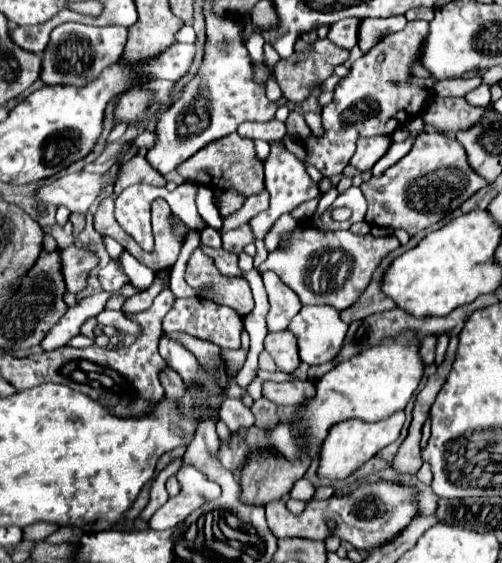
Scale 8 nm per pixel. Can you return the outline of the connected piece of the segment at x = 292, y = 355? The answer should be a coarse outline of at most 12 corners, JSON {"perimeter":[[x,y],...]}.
{"perimeter":[[289,331],[269,333],[265,349],[283,373],[299,365],[297,343]]}

